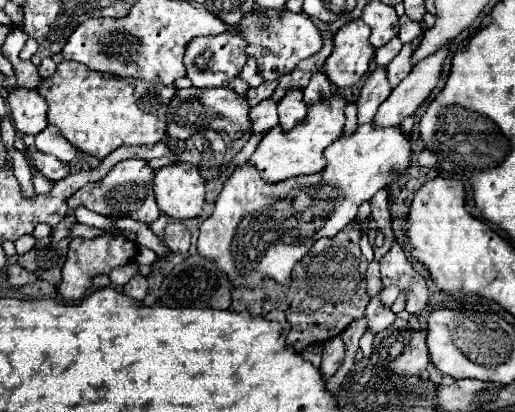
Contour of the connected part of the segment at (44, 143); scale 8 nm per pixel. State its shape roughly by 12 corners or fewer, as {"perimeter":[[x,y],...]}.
{"perimeter":[[54,125],[36,135],[38,151],[70,163],[78,153]]}

